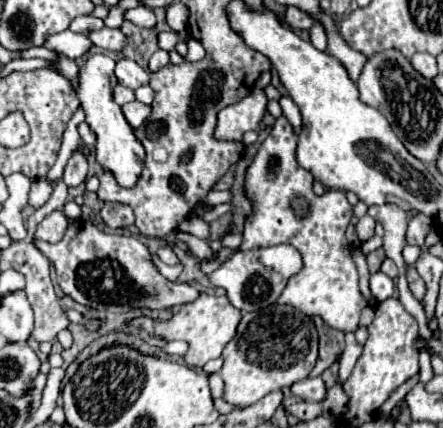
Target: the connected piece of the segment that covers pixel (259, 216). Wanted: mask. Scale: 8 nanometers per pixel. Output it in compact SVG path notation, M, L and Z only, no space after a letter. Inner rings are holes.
M286 116L276 118L270 136L262 142L246 172L246 194L252 200L252 214L244 226L244 240L236 250L290 244L302 254L304 268L288 280L278 304L290 304L308 316L320 316L330 328L344 332L346 348L338 358L338 384L344 384L362 354L362 346L356 342L356 330L360 314L368 306L358 290L358 270L346 240L352 204L346 200L342 190L324 196L316 196L312 192L312 174L296 162L296 142L298 136ZM294 198L304 198L308 202L308 214L300 216L292 208Z

